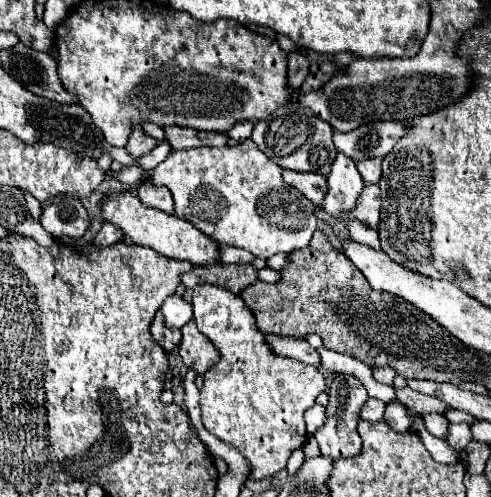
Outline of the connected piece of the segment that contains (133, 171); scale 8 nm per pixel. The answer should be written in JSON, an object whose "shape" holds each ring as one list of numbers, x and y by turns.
{"shape":[[124,167,120,173,118,173,118,179,126,185,138,185,140,179,142,179,142,169,140,167]]}

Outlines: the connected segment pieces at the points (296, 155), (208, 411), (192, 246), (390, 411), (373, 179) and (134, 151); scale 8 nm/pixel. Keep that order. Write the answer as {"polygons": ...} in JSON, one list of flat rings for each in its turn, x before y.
{"polygons":[[[284,105,278,107,268,119,262,119,254,125,252,141,264,151,274,163,292,171,320,173,324,177,330,175,330,167,336,159,336,149,332,143,332,127,318,119,312,109,302,105]],[[206,283,194,289,192,305,198,329,222,355,220,363,204,375,200,389,202,423,248,459,248,479,274,477,286,469,290,455,308,441,304,411,326,391,326,379,312,365,276,355,258,331,254,313,238,295]],[[130,191,112,193,102,205,102,217,106,221,114,223,116,227,120,227,130,243,146,245,146,247,158,251,164,257,170,257,170,259,176,259,176,261,188,261,194,267,222,265,220,263,220,243,218,241,210,239,208,235,204,235,202,231,192,227,192,223,188,223,188,221,184,221,176,215,168,215,160,209,144,207,140,203,140,199]],[[390,403,390,405,386,405,384,423,388,423,398,433,406,433,408,427,410,427,410,419,406,415,404,405,402,403]],[[372,157,372,159,362,159,360,163,356,163,364,183,378,183,380,181,380,163,382,159,380,157]],[[136,129,136,131,132,131,132,135,130,135,128,143,126,143,126,151,128,151,132,157,138,159,138,157,150,153,156,145,158,145,158,141,156,141,154,137,150,137,150,135,146,135,144,131]]]}

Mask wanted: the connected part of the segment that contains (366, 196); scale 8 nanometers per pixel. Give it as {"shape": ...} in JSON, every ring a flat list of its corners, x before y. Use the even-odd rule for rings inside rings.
{"shape":[[366,185,364,191,362,191,362,197,360,197,360,203,356,205,352,217,364,219,370,227,378,227,378,223,380,223,380,205,382,205,380,187,378,185]]}

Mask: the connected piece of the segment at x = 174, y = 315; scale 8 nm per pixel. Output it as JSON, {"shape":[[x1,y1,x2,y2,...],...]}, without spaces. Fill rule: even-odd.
{"shape":[[172,295,162,305,164,323,170,329,182,329,192,319,192,305,186,303,182,297]]}

